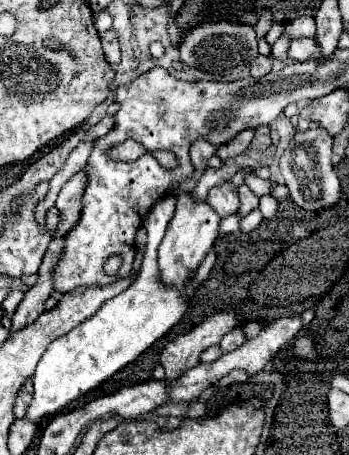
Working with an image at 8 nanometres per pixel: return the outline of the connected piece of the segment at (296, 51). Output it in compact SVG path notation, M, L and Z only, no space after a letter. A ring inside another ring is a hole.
M293 39L291 41L291 47L289 47L289 59L293 61L305 61L305 59L311 59L317 51L317 45L315 45L315 39Z

